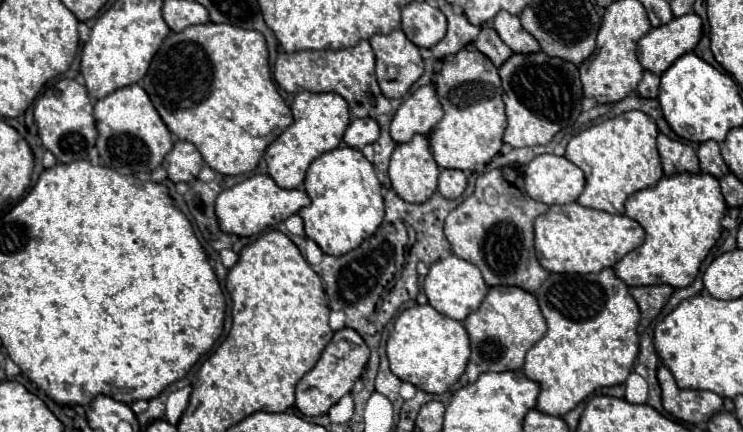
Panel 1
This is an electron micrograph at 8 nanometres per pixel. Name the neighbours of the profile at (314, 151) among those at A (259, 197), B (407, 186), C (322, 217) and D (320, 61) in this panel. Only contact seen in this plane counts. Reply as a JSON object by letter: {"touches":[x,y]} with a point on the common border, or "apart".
{"A":{"touches":[278,185]},"B":"apart","C":{"touches":[316,158]},"D":{"touches":[326,92]}}

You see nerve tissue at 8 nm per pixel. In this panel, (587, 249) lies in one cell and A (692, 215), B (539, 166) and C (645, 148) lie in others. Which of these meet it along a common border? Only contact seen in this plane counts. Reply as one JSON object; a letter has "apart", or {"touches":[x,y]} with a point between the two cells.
{"A":{"touches":[635,247]},"B":{"touches":[563,203]},"C":{"touches":[598,209]}}

